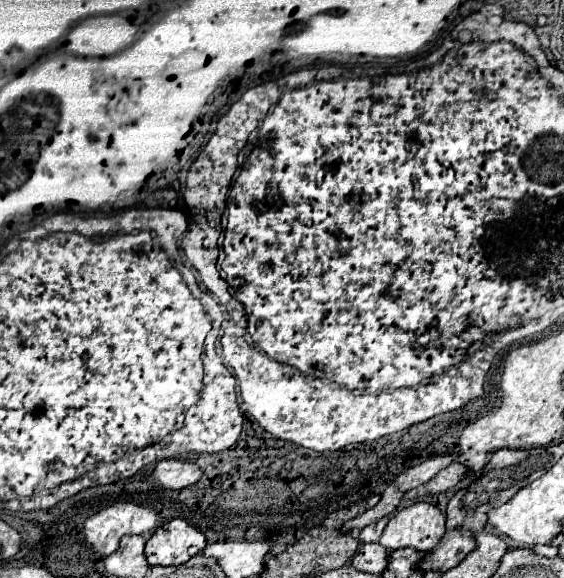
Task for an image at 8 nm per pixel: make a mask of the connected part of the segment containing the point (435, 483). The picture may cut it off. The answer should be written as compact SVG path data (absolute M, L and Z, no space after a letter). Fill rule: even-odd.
M451 463L451 465L445 467L439 475L435 475L435 479L431 479L431 481L425 483L425 485L419 485L415 491L407 493L405 497L411 499L411 497L417 497L417 495L427 495L427 493L441 493L441 491L447 491L447 489L455 487L465 475L467 475L467 469L463 469L461 463Z

